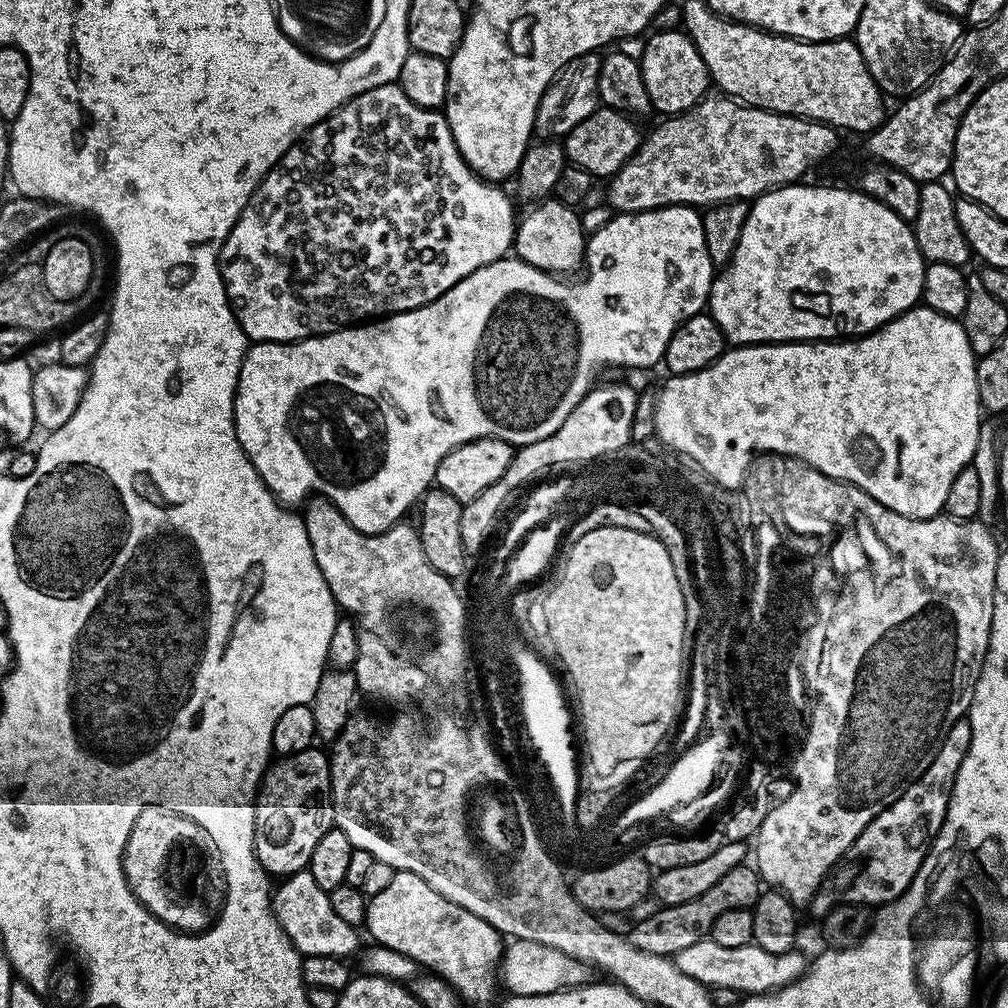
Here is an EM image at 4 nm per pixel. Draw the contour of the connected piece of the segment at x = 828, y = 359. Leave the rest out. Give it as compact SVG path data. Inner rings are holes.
M927 306L912 308L909 312L893 318L889 324L883 324L879 332L867 338L853 339L851 342L785 342L732 346L701 372L667 377L664 389L659 389L656 398L656 436L664 443L661 445L667 446L673 453L689 456L711 480L724 488L736 490L743 485L744 476L757 454L775 454L781 458L795 458L801 464L806 464L830 478L844 481L845 485L860 488L867 499L876 500L906 518L928 520L944 512L950 485L964 468L971 465L972 456L980 441L982 409L978 398L977 359L970 350L963 323L959 319L938 314L938 310Z

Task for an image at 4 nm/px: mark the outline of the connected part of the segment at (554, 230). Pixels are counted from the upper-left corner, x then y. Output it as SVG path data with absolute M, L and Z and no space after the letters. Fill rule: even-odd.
M555 198L533 203L525 216L519 217L514 237L514 252L519 259L543 272L568 274L584 264L586 233L580 224L580 212Z

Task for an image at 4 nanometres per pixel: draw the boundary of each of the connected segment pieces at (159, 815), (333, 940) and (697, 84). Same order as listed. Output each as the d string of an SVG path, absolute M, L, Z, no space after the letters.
M145 810L142 814L138 814L132 831L132 848L128 848L128 857L124 859L124 873L134 898L138 898L138 902L142 902L142 906L146 906L146 910L150 914L154 914L154 918L158 918L163 924L175 928L178 932L195 934L204 931L205 928L209 928L216 922L220 906L224 902L225 886L223 879L214 882L206 894L202 908L192 908L192 906L182 908L182 906L174 906L168 900L162 880L158 876L162 872L162 862L164 862L162 854L166 854L170 844L178 838L190 838L194 842L194 846L204 846L204 843L210 839L208 832L202 830L202 826L198 826L196 822L185 816L176 815L175 812Z
M306 870L295 872L293 876L283 877L277 884L280 885L277 888L275 885L272 892L272 913L278 926L282 926L286 938L290 938L290 942L298 949L301 957L326 954L349 958L348 956L357 955L361 947L361 933L357 929L346 926L346 922L342 922L342 918L334 914L330 906L329 892L322 890L322 886L314 882L314 874Z
M683 30L653 31L651 35L652 37L644 40L644 53L639 58L642 82L646 82L653 109L657 113L664 112L660 114L665 117L676 116L679 112L694 107L709 91L710 77L706 70L706 62L702 62L702 54L698 54L694 42Z

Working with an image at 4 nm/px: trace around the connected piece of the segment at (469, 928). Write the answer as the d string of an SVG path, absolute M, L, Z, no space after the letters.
M393 871L390 886L371 896L368 901L366 932L376 939L373 941L377 945L398 950L416 961L417 965L424 967L425 964L428 967L425 969L435 970L460 993L465 1005L490 1003L496 984L498 988L500 958L504 955L506 947L500 932L490 926L490 922L482 922L478 914L470 914L470 910L462 910L462 906L454 906L454 902L442 898L442 894L438 894L434 886L418 878L418 874Z

